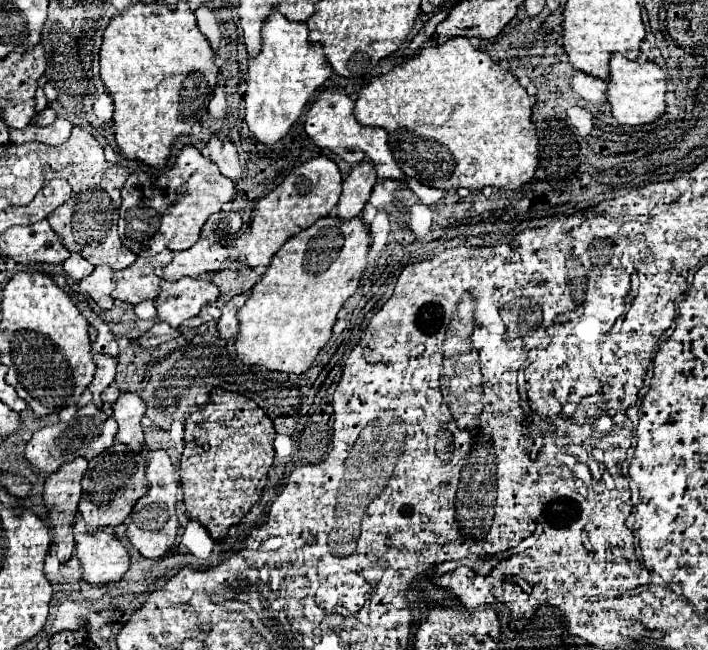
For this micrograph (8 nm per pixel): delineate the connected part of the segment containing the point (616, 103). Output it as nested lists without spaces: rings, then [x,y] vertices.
[[[614,55],[610,61],[610,81],[608,81],[608,103],[612,115],[622,125],[646,125],[654,123],[666,111],[666,75],[656,63],[638,63],[622,55]]]

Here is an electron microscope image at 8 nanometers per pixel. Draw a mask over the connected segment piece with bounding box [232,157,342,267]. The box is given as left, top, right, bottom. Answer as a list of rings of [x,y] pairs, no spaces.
[[[328,157],[310,159],[304,165],[296,167],[264,199],[256,201],[248,233],[242,233],[238,239],[234,239],[232,247],[236,247],[246,257],[246,263],[250,267],[268,267],[270,259],[292,235],[310,227],[320,217],[326,217],[332,211],[332,207],[338,203],[340,193],[342,193],[342,175],[338,165]]]

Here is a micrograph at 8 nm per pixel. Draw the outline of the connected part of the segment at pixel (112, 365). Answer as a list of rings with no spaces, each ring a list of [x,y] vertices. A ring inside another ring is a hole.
[[[94,355],[94,361],[96,361],[96,375],[94,375],[94,381],[88,385],[88,389],[92,391],[94,395],[94,403],[100,407],[102,401],[100,401],[100,393],[114,383],[114,375],[116,375],[116,359],[110,357],[110,355]]]

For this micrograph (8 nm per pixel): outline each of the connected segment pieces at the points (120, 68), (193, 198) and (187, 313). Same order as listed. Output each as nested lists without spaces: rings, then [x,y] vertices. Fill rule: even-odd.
[[[154,1],[150,5],[146,3],[134,3],[130,5],[122,15],[114,17],[108,25],[108,29],[104,31],[104,41],[100,48],[100,79],[104,81],[104,87],[106,91],[112,95],[112,101],[114,101],[114,117],[112,117],[112,123],[114,123],[114,135],[116,135],[116,145],[118,145],[118,153],[124,157],[124,159],[130,159],[130,161],[140,161],[140,163],[146,163],[148,167],[154,167],[154,169],[162,169],[168,159],[170,159],[170,151],[172,151],[172,145],[182,137],[182,135],[190,135],[192,131],[192,125],[194,123],[200,123],[202,117],[206,115],[208,111],[208,101],[212,97],[212,91],[216,87],[216,75],[218,75],[218,67],[214,63],[216,55],[212,51],[212,47],[208,45],[206,37],[200,33],[198,25],[196,25],[196,17],[194,17],[194,11],[190,9],[190,5],[186,1],[180,1],[178,7],[172,11],[168,9],[162,1]]]
[[[184,147],[172,169],[132,173],[122,189],[118,231],[124,247],[138,257],[154,257],[162,249],[184,251],[200,237],[206,219],[236,197],[236,185],[194,147]]]
[[[180,279],[178,283],[162,281],[160,293],[154,299],[158,321],[170,327],[180,327],[186,319],[196,317],[204,305],[216,303],[220,291],[208,279]]]

